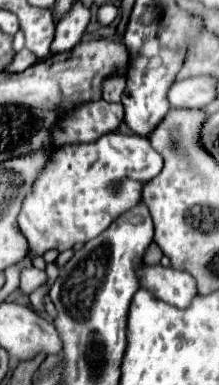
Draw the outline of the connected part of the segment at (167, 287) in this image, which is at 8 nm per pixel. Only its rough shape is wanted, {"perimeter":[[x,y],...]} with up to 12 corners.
{"perimeter":[[140,271],[142,287],[160,301],[186,309],[198,295],[186,271]]}

